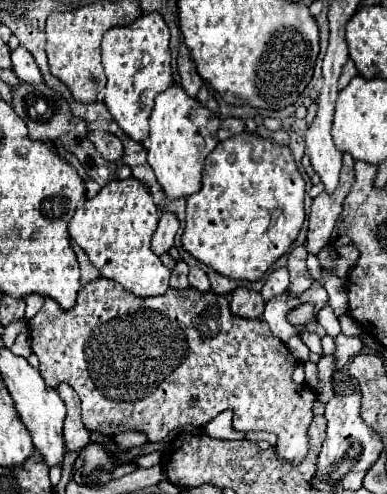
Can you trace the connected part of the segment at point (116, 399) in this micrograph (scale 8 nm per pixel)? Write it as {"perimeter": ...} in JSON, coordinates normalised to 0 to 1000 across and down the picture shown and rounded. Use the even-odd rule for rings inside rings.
{"perimeter":[[[251,561],[251,569],[230,569],[209,581],[204,601],[194,621],[183,621],[178,630],[163,630],[147,609],[137,609],[137,601],[116,601],[116,613],[106,621],[106,630],[75,650],[75,670],[80,674],[80,706],[85,715],[101,723],[101,755],[116,767],[121,779],[147,783],[152,775],[178,775],[209,804],[209,844],[214,844],[214,860],[235,872],[261,872],[271,881],[302,881],[323,868],[359,868],[370,877],[380,877],[385,893],[421,893],[442,872],[452,872],[457,864],[525,864],[535,852],[545,852],[556,840],[566,840],[581,828],[602,832],[602,868],[607,872],[700,872],[716,881],[716,925],[736,937],[752,941],[778,941],[778,933],[793,925],[798,917],[798,881],[793,868],[804,860],[809,848],[809,832],[804,820],[814,812],[814,796],[809,787],[798,787],[788,779],[773,779],[752,767],[752,755],[767,739],[767,727],[747,715],[747,706],[736,702],[736,694],[726,694],[721,686],[711,686],[695,670],[695,662],[685,658],[685,650],[643,650],[643,646],[623,646],[607,642],[592,626],[592,605],[581,597],[561,597],[550,589],[535,589],[530,597],[499,581],[483,585],[437,585],[426,597],[411,601],[349,601],[333,589],[323,589],[307,573],[297,573],[292,565],[276,561]],[[509,804],[509,820],[494,824],[488,808]]]}

